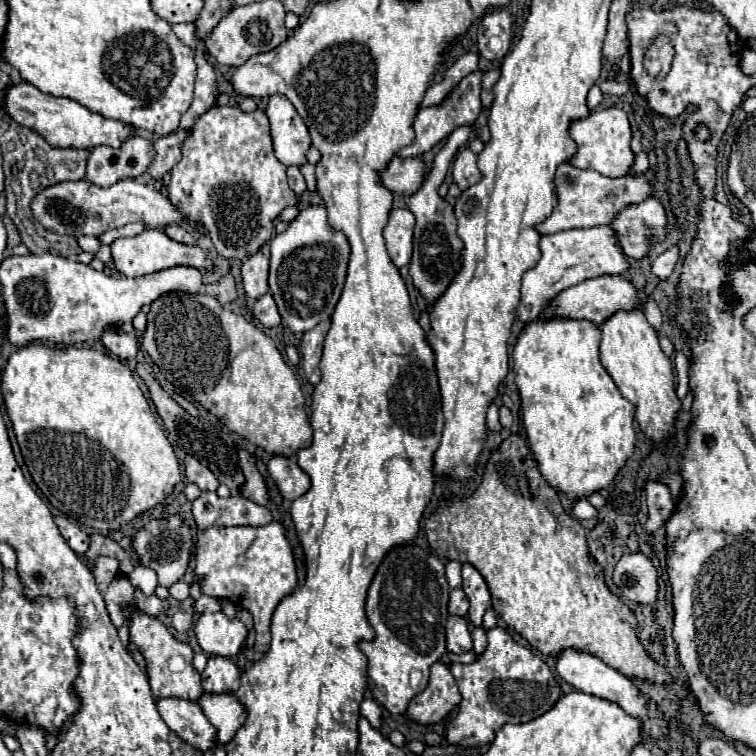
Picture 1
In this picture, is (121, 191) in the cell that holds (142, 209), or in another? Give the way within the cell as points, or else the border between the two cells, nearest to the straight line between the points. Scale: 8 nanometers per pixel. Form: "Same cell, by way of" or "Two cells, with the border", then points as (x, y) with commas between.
Same cell, by way of (129, 201)

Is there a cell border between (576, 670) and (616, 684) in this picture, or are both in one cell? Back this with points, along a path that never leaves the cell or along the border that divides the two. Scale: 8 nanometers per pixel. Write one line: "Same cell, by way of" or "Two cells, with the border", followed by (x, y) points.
Same cell, by way of (596, 677)

